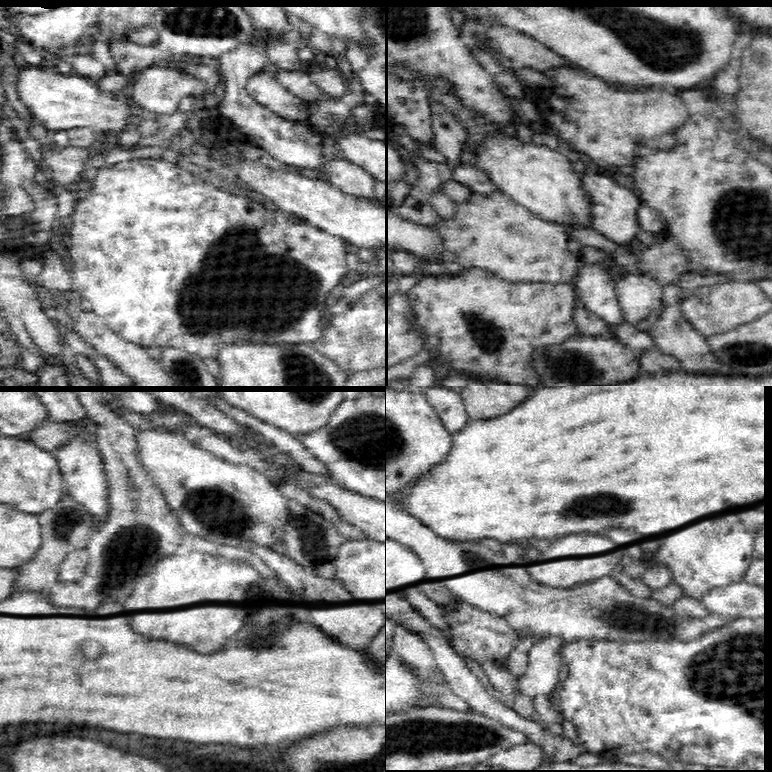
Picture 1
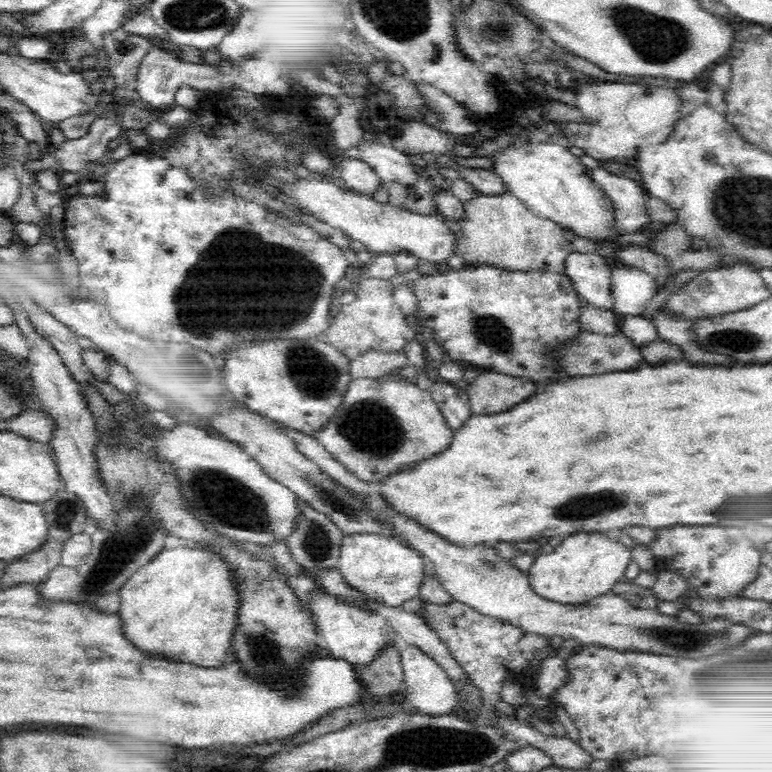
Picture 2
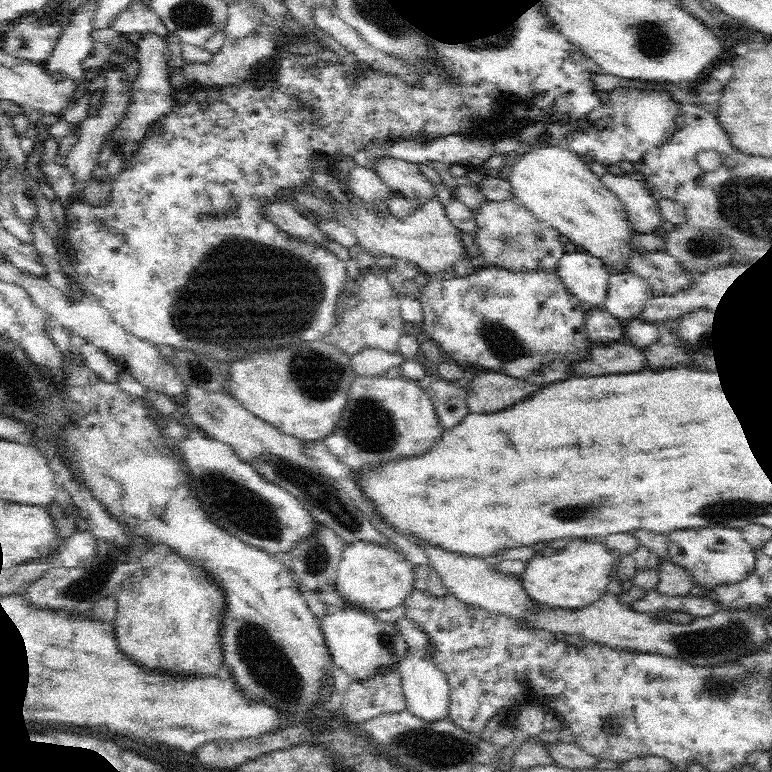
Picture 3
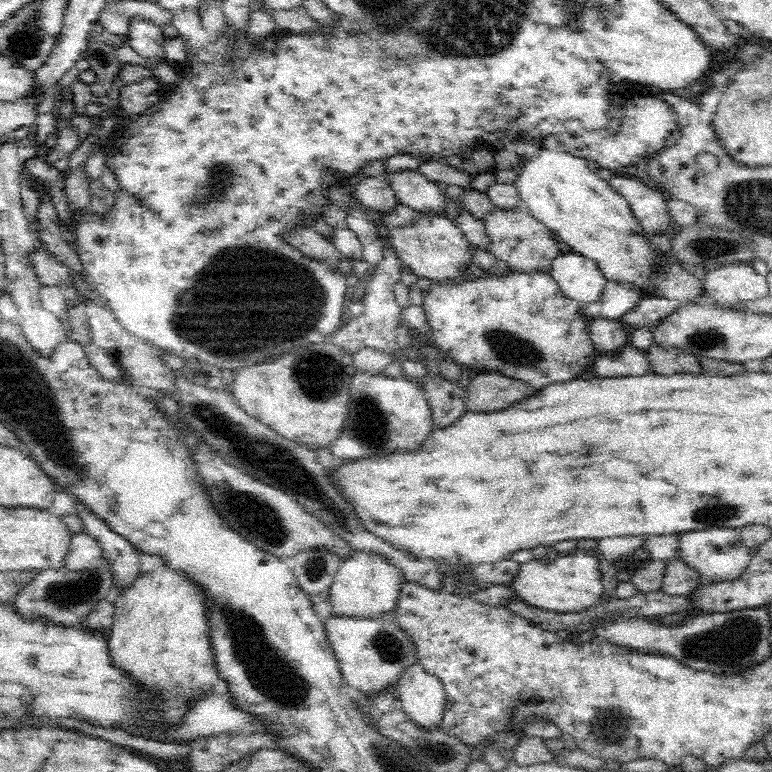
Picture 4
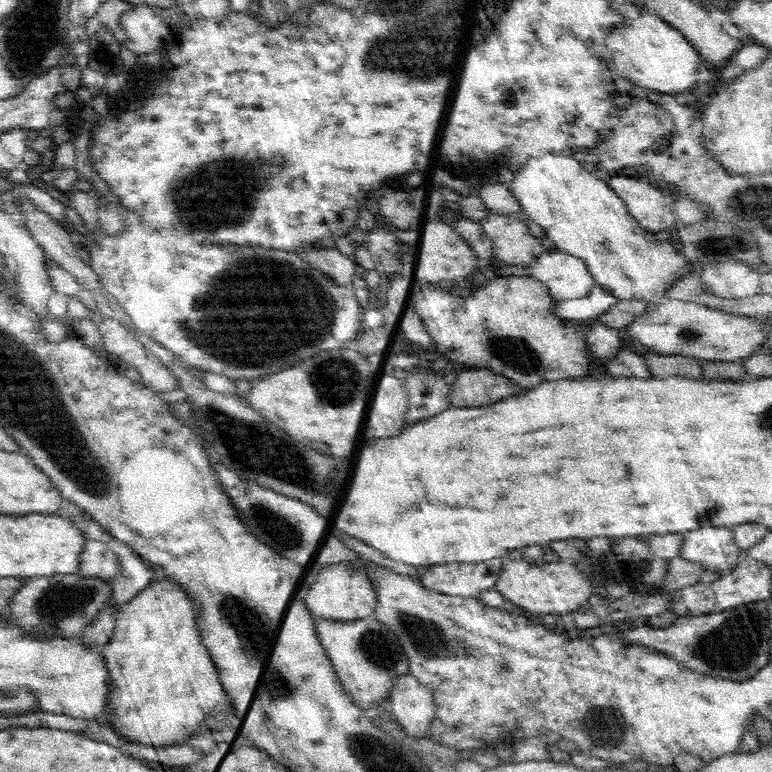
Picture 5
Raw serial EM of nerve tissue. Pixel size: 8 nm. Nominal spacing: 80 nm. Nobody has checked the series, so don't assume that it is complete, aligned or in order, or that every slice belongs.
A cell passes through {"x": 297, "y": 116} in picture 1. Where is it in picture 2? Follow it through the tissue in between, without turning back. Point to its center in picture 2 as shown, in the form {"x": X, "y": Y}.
{"x": 160, "y": 76}

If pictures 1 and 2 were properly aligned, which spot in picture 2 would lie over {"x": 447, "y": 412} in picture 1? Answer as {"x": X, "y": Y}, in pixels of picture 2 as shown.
{"x": 455, "y": 409}

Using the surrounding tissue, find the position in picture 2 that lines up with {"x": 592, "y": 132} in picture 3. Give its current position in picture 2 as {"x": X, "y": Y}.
{"x": 592, "y": 132}

